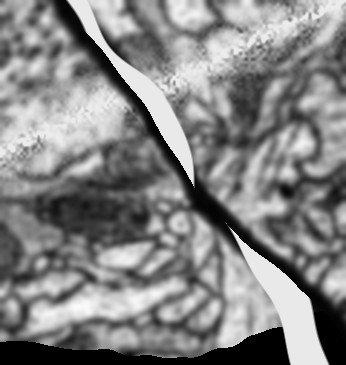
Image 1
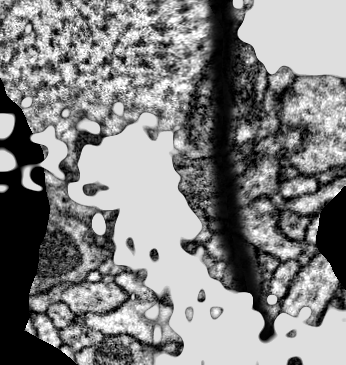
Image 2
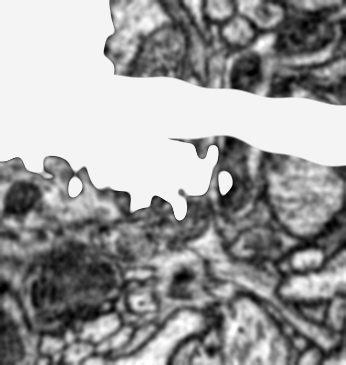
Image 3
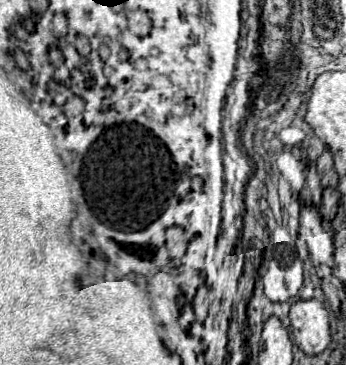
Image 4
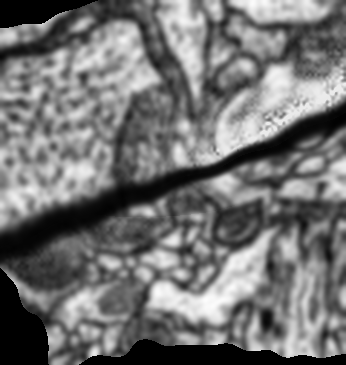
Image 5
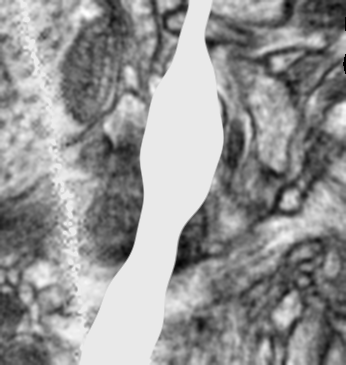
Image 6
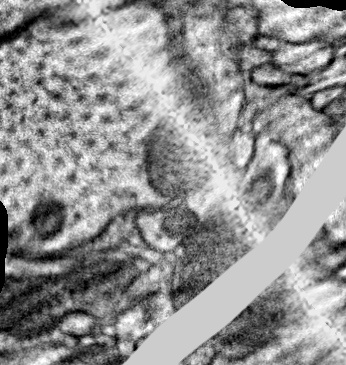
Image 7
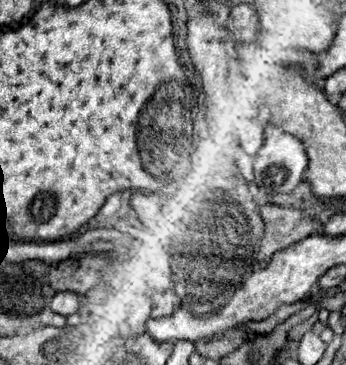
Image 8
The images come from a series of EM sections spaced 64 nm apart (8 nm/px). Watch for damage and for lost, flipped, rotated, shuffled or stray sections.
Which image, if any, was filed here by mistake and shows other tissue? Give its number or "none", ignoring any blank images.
4

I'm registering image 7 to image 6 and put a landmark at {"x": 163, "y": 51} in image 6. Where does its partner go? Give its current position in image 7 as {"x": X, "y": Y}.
{"x": 249, "y": 106}

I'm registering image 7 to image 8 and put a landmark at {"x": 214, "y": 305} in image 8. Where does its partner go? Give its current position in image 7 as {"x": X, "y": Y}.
{"x": 245, "y": 364}

